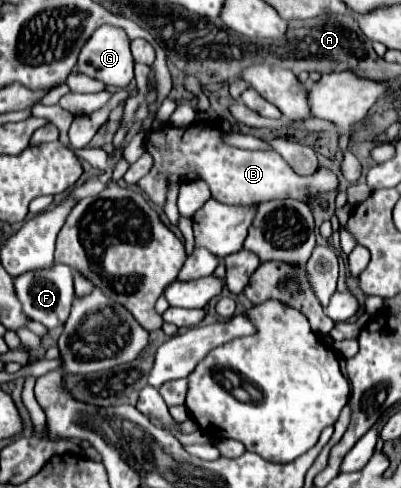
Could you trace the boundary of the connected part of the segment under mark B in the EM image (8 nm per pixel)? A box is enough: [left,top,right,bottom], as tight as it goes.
[138,122,338,208]

